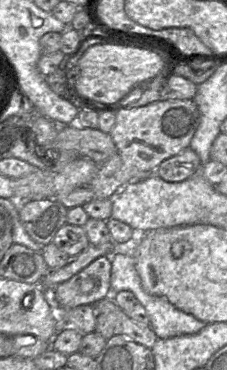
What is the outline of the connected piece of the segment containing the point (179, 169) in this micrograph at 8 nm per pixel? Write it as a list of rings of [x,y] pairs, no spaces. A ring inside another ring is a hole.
[[[187,147],[179,154],[164,160],[155,174],[167,182],[181,182],[201,171],[201,160],[197,153]]]

